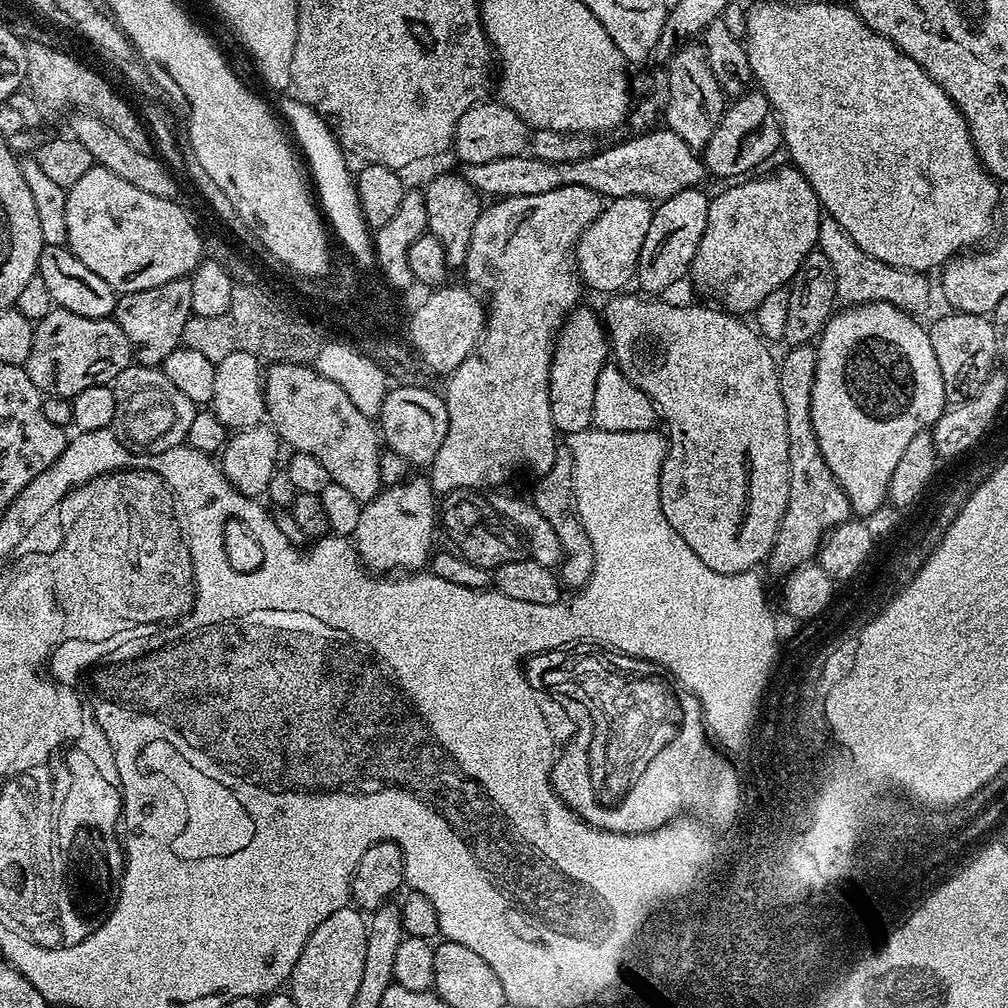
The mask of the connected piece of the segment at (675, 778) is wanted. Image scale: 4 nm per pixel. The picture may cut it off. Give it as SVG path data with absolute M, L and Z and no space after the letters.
M684 699L683 703L685 726L682 747L674 754L659 756L662 775L636 785L635 791L618 808L602 809L593 803L588 804L586 819L591 828L636 836L640 832L653 832L656 828L671 824L681 814L687 813L687 808L704 808L707 804L716 803L728 812L735 810L736 803L740 800L740 780L736 777L735 770L727 764L729 761L720 760L716 764L716 789L712 789L713 745L706 735L702 713L696 707L695 700Z

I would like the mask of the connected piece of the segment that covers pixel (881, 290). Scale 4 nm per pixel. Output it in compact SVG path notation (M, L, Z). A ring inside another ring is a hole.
M825 215L820 222L818 251L826 254L834 270L837 301L848 306L857 304L889 304L909 314L921 314L932 304L932 284L922 272L910 272L905 268L895 268L870 254L863 252L856 243L838 226L834 217Z

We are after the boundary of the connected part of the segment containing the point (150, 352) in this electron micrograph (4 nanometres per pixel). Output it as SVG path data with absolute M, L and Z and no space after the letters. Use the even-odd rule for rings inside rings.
M191 279L166 282L162 286L154 286L150 290L125 292L117 299L114 319L126 334L137 364L145 364L147 368L163 365L165 358L175 348L181 347L186 330L186 322L192 315L190 306Z

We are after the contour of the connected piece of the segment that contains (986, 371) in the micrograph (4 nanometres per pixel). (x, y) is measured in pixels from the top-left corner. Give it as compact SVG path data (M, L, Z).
M953 311L952 316L936 320L928 328L930 346L934 346L934 358L938 358L938 370L942 370L944 399L949 405L961 404L974 398L994 375L998 364L998 329L987 315Z

